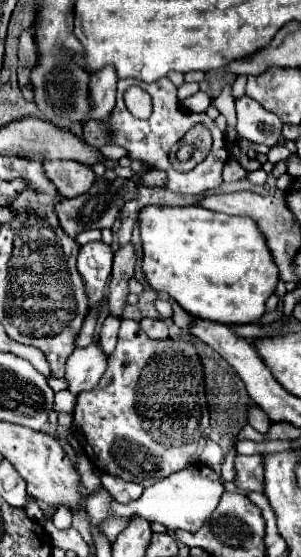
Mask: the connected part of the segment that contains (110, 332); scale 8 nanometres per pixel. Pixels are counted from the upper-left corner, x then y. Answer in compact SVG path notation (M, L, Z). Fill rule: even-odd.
M106 317L104 325L102 325L102 333L100 333L100 345L106 353L112 353L114 351L114 345L116 345L116 337L118 337L118 327L120 327L120 317Z

